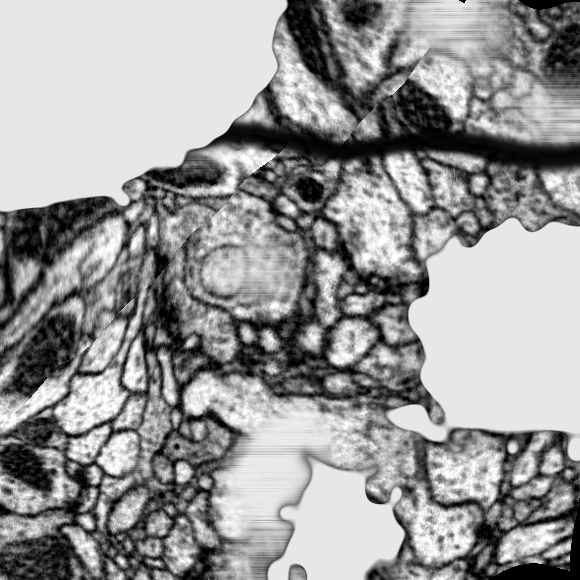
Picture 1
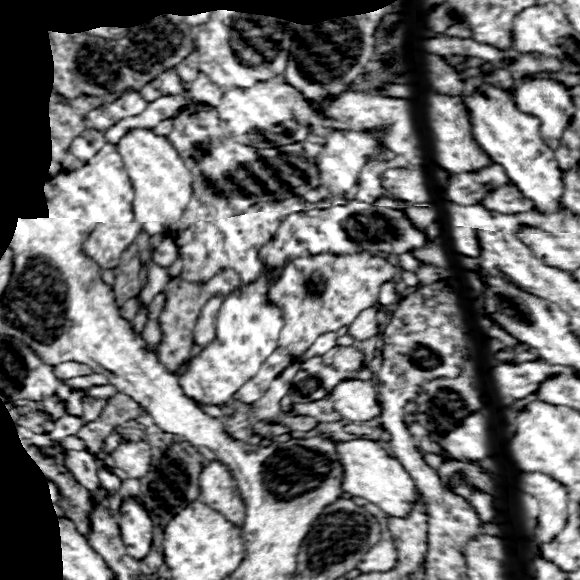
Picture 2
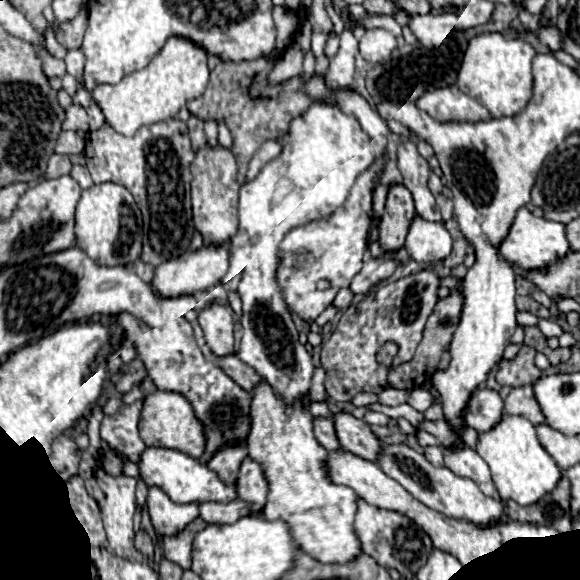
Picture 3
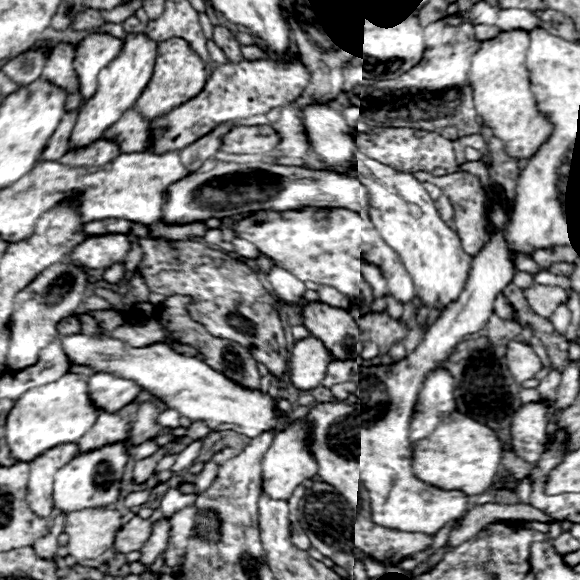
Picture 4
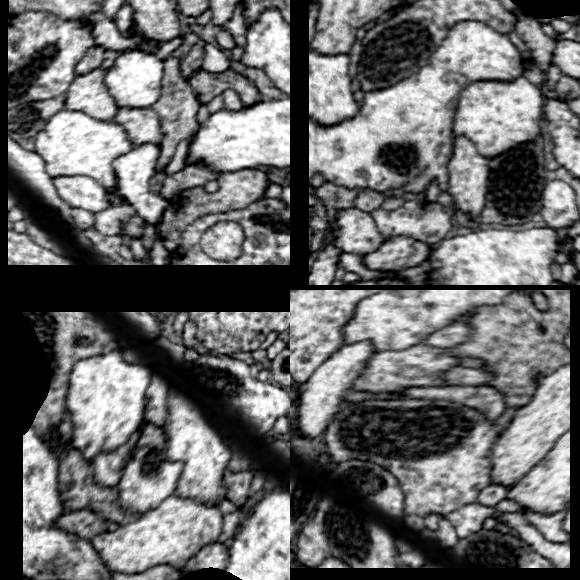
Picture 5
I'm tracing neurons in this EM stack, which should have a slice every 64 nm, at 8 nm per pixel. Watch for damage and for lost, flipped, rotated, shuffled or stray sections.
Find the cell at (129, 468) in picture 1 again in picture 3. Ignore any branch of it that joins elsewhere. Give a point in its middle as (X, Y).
(571, 402)

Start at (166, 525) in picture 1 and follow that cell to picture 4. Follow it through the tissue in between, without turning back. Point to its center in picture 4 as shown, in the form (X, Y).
(130, 539)

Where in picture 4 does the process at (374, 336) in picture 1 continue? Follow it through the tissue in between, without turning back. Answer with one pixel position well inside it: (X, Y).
(308, 365)

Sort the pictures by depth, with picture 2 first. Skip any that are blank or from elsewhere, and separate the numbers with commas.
2, 4, 3, 5, 1

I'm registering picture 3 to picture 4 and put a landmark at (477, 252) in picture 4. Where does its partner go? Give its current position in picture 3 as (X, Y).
(304, 104)

